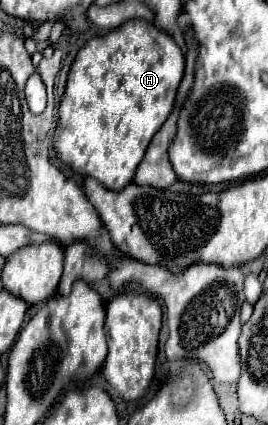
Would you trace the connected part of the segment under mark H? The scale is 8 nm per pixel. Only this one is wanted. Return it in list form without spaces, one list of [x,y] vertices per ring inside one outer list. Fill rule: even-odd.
[[[146,20],[126,22],[114,32],[86,42],[70,68],[66,92],[58,110],[58,126],[54,132],[56,156],[80,176],[100,180],[108,190],[118,192],[130,184],[152,136],[172,112],[174,96],[184,76],[184,66],[182,48],[174,42],[174,38],[160,32]]]

